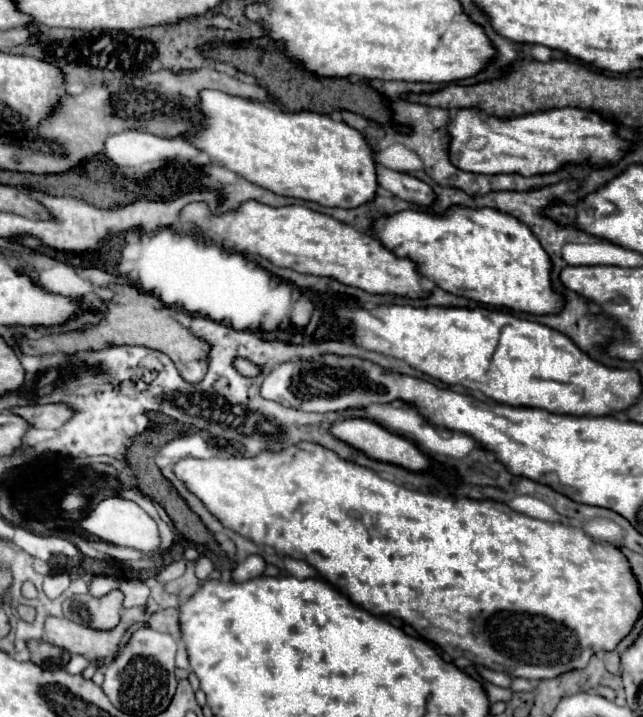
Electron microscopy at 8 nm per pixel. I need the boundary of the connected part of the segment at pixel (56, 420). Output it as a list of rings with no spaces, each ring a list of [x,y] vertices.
[[[36,404],[36,406],[12,408],[10,412],[28,420],[30,428],[44,428],[44,430],[52,430],[52,428],[62,426],[72,414],[66,404],[46,404],[46,406]]]

